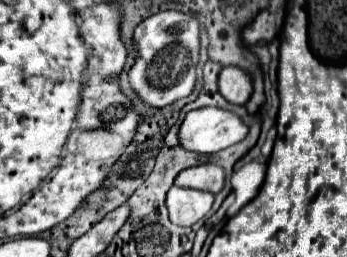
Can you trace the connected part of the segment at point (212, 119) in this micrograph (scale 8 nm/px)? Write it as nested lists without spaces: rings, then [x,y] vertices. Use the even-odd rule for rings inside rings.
[[[207,107],[185,115],[179,141],[187,151],[211,155],[239,143],[247,133],[249,127],[233,111]]]

